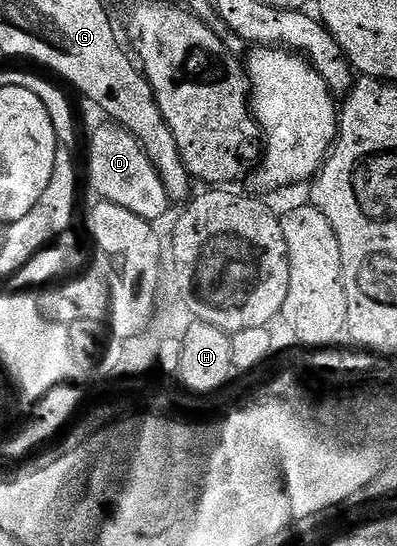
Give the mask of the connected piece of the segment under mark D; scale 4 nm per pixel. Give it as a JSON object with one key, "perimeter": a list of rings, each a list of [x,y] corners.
{"perimeter":[[[101,127],[89,139],[89,183],[102,202],[119,205],[155,223],[171,208],[162,178],[139,141],[124,127]]]}

